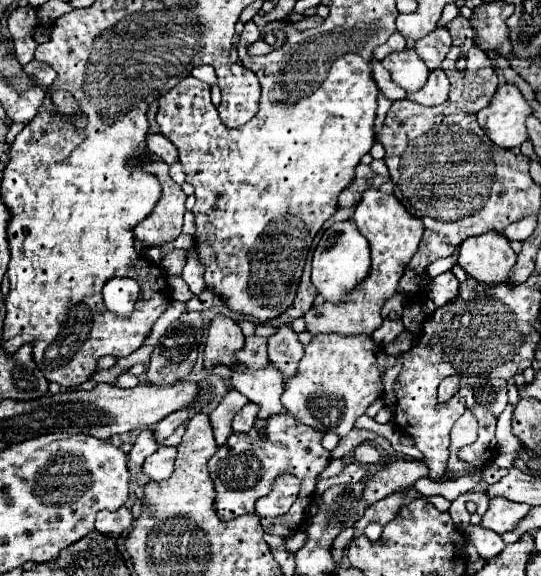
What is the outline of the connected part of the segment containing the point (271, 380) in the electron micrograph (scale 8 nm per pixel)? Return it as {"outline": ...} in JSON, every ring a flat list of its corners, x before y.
{"outline":[[274,364,260,370,242,370,232,374,234,388,250,402,260,406,258,418,270,418,282,410,280,392,284,392,284,380]]}

